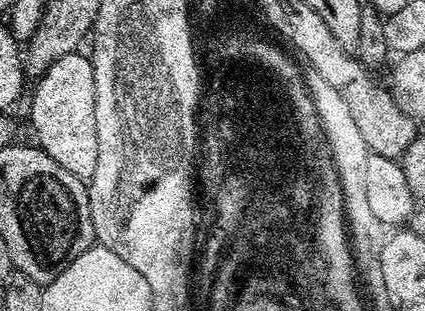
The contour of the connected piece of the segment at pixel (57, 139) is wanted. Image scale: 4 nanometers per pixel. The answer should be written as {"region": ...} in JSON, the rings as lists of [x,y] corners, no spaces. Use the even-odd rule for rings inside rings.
{"region":[[[80,51],[67,54],[59,58],[46,72],[36,81],[37,89],[33,92],[33,132],[37,135],[36,143],[63,170],[71,170],[83,181],[88,181],[89,176],[99,172],[99,134],[96,124],[96,106],[95,106],[95,71],[92,70],[92,62],[88,55]]]}

